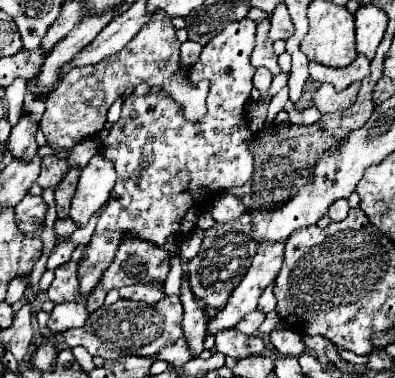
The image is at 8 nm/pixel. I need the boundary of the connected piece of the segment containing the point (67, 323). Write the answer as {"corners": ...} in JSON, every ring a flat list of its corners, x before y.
{"corners":[[243,19,237,23,229,23,217,37,213,37,201,51,199,61,187,71,187,79,191,83,199,83,201,79,209,79,209,97,207,97,207,113,199,121,187,121,183,117,183,109,175,99,169,99,167,93,143,95,143,97,127,97,123,101,123,111,119,121,111,127,107,139,103,141,101,155,115,165,117,183,113,187,111,199,99,215,97,229,85,247,83,259,79,261,79,293,81,297,75,301,57,303,49,317,49,331,55,335,65,333,73,327,83,327,89,311,87,311,87,295,99,285,101,275,113,263,117,245,123,237,137,237,141,241,149,241,157,247,163,247,169,253,179,253,181,239,197,227,197,215,211,207,211,199,219,195,219,191,227,191,231,187,243,185,253,175,253,155,249,153,249,141,253,133,249,131,245,105,251,97,253,89,253,73,251,53,255,47,255,21]]}

